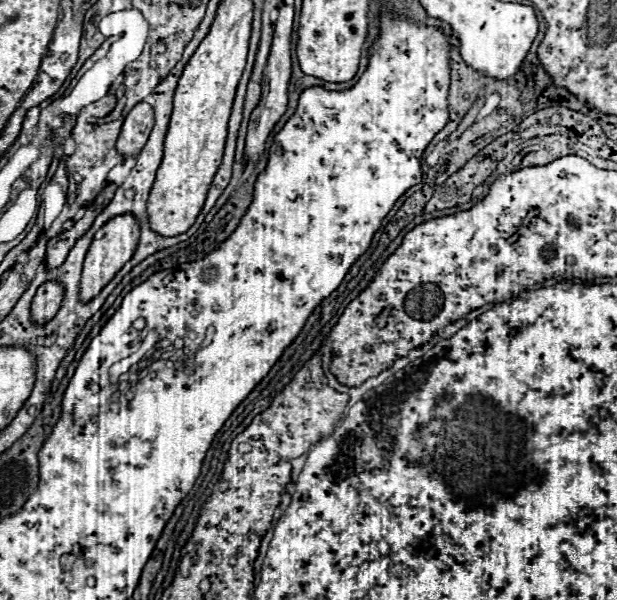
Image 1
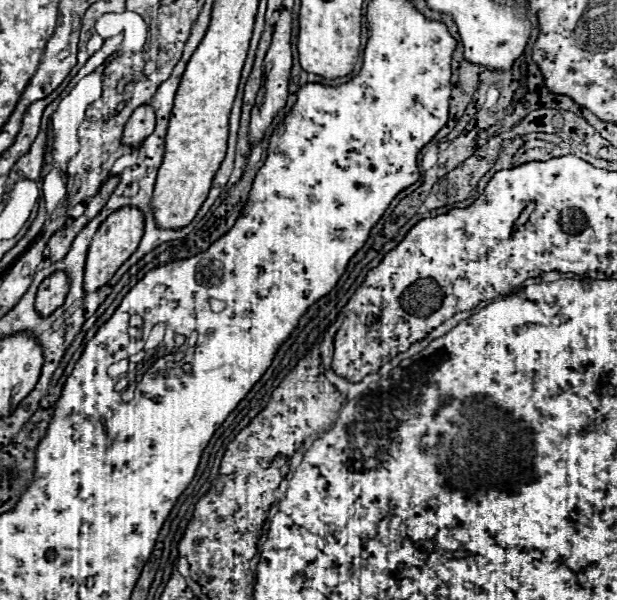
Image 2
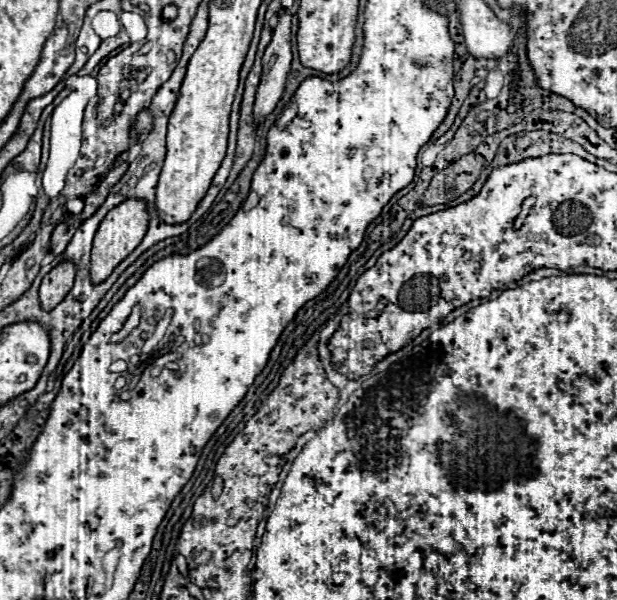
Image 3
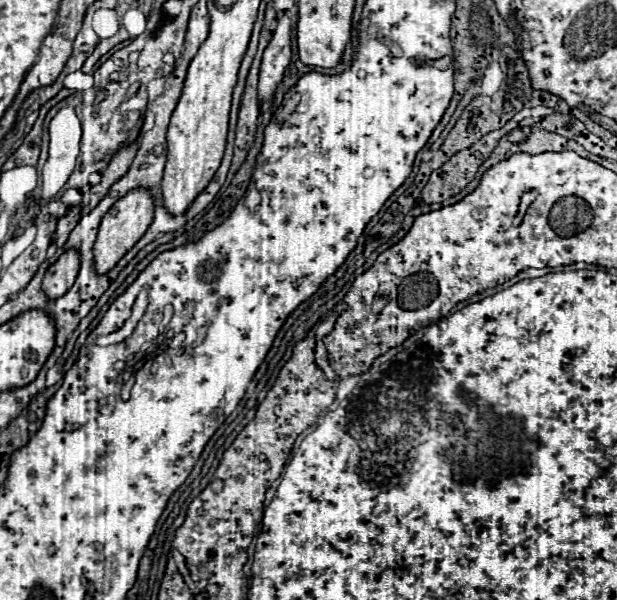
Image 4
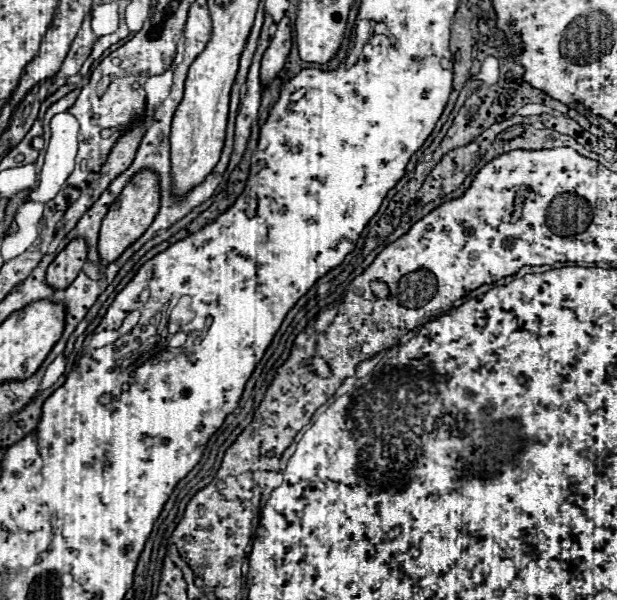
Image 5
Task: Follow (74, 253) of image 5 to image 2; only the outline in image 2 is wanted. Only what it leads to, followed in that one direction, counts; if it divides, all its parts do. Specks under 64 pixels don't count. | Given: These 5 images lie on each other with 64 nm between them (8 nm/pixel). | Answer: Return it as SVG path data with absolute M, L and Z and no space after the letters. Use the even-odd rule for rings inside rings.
M56 272L52 276L48 276L36 294L36 312L40 316L50 316L50 312L54 312L54 308L60 308L64 304L66 292L70 288L70 280L64 272Z

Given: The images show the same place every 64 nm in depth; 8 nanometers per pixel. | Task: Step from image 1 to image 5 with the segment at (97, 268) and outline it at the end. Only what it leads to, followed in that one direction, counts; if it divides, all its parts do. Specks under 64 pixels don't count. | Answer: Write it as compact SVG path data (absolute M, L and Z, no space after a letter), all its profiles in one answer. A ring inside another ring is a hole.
M144 170L136 174L128 186L122 190L122 194L116 198L116 202L110 206L106 218L102 220L100 228L100 238L98 238L98 254L102 258L102 264L110 264L118 260L118 256L146 232L146 228L154 222L154 216L158 214L160 208L160 192L158 192L158 178L156 174Z

